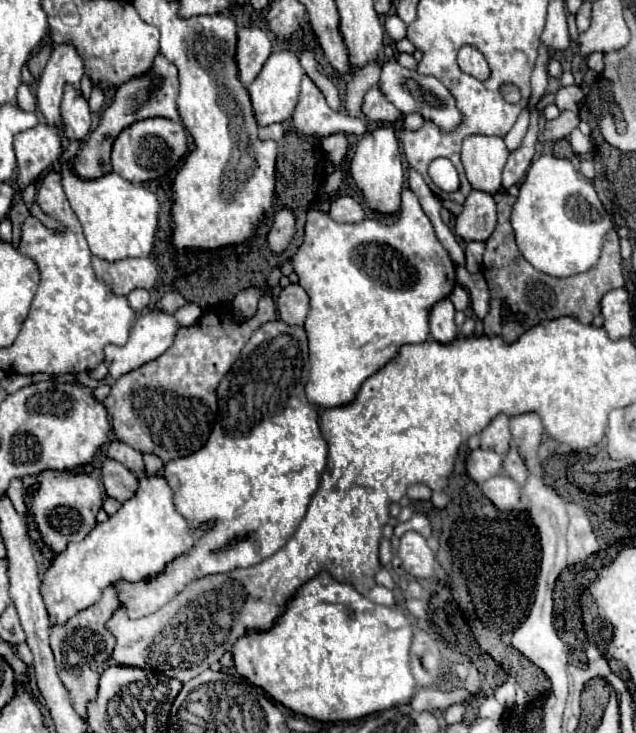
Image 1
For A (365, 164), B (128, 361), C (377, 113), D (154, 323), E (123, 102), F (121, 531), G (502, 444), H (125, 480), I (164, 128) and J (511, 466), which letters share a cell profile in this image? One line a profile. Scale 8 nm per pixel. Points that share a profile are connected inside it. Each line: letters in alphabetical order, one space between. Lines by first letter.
A
B D
C
E
F
G
H
I
J

